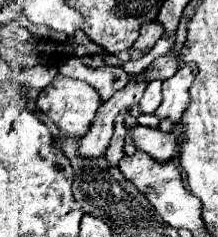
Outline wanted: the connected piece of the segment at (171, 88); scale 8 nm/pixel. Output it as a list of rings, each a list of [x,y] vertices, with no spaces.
[[[181,64],[175,76],[171,76],[169,80],[163,80],[163,102],[155,110],[155,116],[159,120],[169,118],[173,126],[179,124],[183,112],[189,106],[189,88],[191,88],[193,78],[195,78],[193,66]]]

